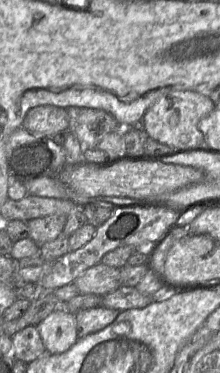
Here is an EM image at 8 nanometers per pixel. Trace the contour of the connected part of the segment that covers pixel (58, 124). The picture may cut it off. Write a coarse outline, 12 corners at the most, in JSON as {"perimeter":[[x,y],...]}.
{"perimeter":[[54,105],[30,109],[22,128],[50,137],[69,128],[67,110]]}

